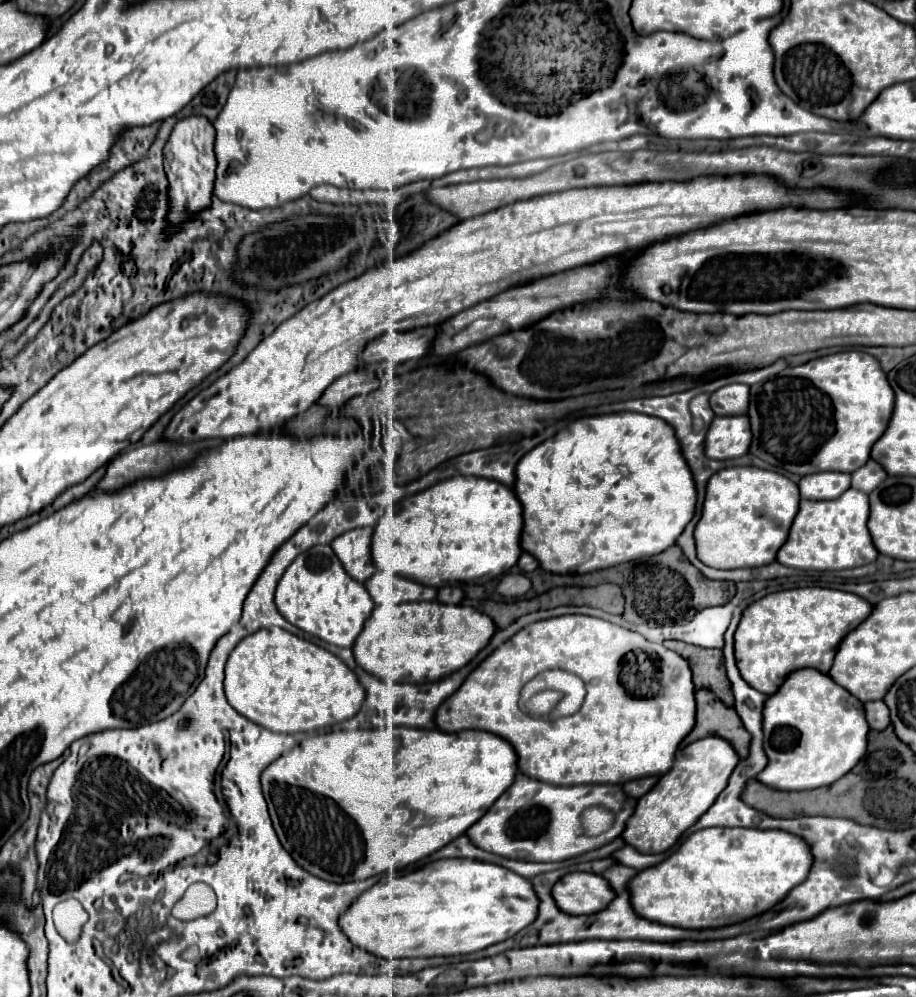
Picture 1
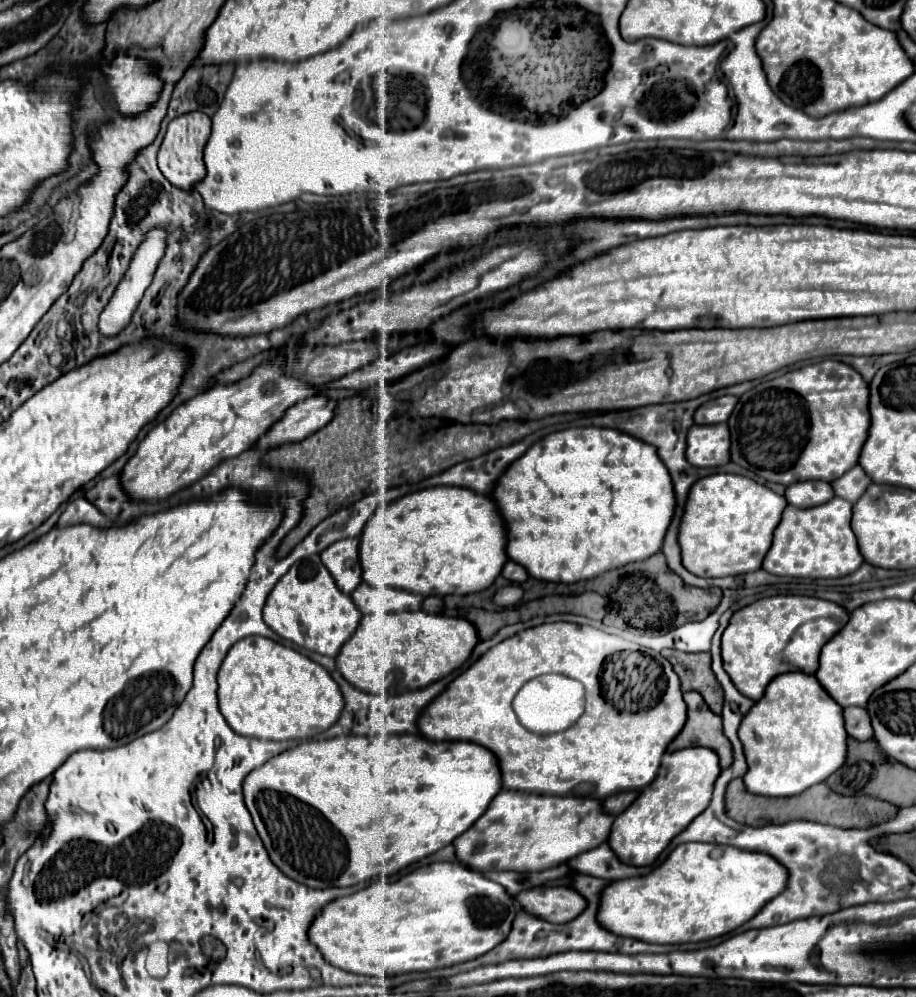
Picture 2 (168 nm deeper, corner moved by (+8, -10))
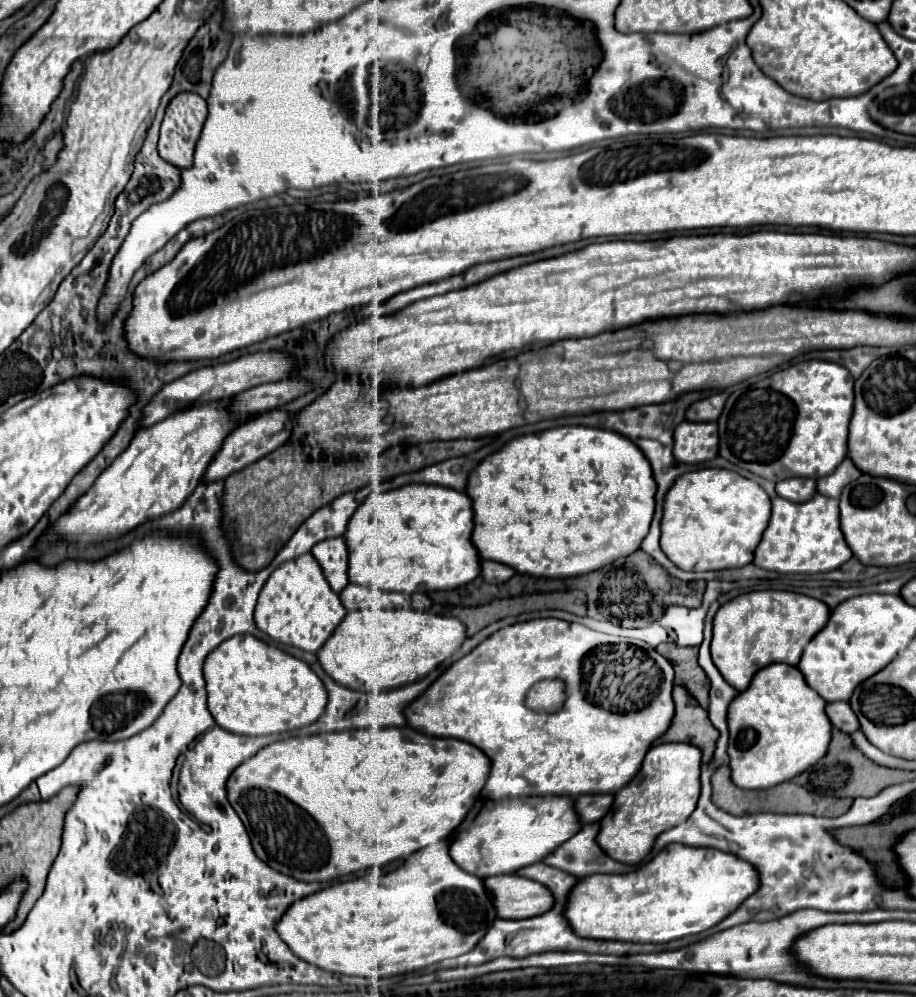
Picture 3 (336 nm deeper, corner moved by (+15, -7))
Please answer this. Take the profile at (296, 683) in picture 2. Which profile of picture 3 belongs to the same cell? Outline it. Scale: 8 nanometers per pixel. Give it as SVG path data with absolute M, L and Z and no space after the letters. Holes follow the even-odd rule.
M233 635L213 649L203 665L207 707L215 723L239 735L271 735L317 721L325 711L327 691L301 659L267 645L253 635Z

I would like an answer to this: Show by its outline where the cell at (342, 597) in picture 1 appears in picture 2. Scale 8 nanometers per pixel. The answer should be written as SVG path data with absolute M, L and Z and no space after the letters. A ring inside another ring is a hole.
M308 556L292 564L292 568L278 580L264 606L264 622L282 638L294 642L300 648L336 658L340 648L350 640L360 624L360 610L352 604L350 594L344 594L320 556Z

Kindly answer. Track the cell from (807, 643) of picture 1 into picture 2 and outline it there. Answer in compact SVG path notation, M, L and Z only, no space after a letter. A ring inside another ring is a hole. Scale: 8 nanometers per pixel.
M770 596L756 600L754 604L734 612L730 618L728 628L722 636L722 660L724 668L728 668L728 676L736 680L736 688L744 692L744 696L752 698L754 702L764 696L766 686L780 674L786 672L804 672L804 674L816 674L818 670L818 656L826 642L832 640L834 634L840 632L840 628L846 626L850 620L850 614L838 606L836 602L810 598L810 596Z

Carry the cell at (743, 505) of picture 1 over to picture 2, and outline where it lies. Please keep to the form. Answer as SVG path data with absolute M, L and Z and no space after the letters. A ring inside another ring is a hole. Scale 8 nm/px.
M710 474L700 478L688 494L680 524L680 548L684 566L696 576L722 578L754 572L772 544L772 532L786 508L786 498L764 484L738 474Z

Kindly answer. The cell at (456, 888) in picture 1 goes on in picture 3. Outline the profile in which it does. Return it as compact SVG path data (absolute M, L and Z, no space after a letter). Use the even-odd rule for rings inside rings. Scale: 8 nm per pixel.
M443 839L409 855L405 865L381 875L377 881L371 881L371 877L359 877L335 883L295 901L281 915L275 931L299 959L319 969L377 981L381 977L419 971L443 959L467 953L485 935L489 925L493 925L495 917L497 915L483 881L455 865L449 857L449 839Z

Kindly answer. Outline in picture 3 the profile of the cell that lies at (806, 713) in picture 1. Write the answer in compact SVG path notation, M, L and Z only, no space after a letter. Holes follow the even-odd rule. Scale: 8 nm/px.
M775 663L759 669L751 679L751 685L731 701L727 719L731 781L743 789L767 789L789 781L791 777L813 765L817 759L821 759L831 741L831 725L825 717L823 697L809 689L805 677L801 677L801 671L797 667L785 663Z

